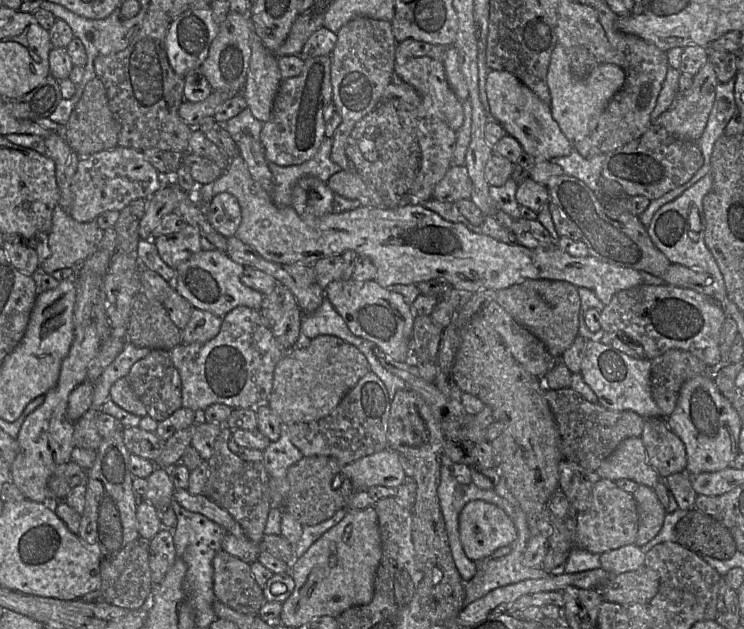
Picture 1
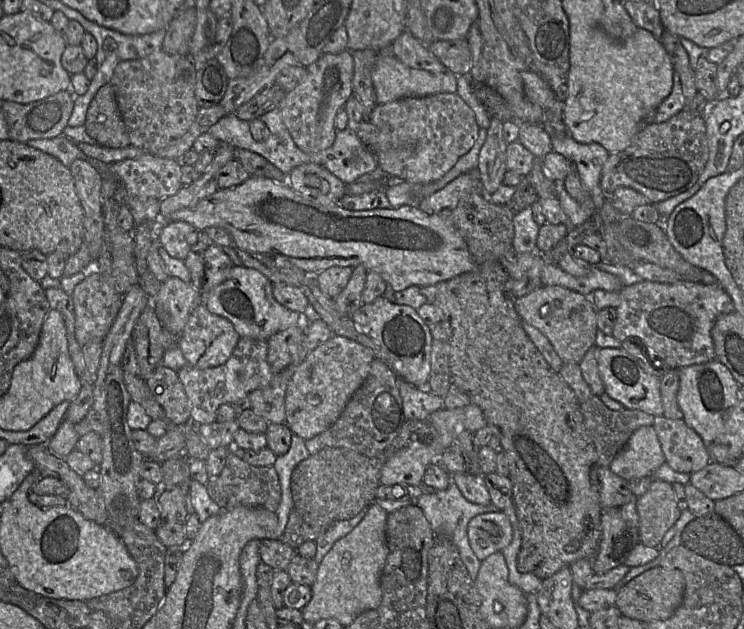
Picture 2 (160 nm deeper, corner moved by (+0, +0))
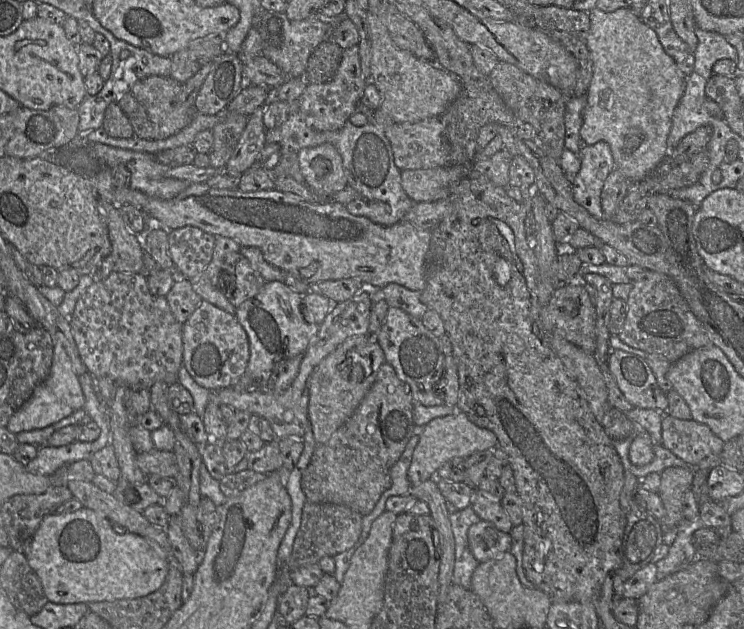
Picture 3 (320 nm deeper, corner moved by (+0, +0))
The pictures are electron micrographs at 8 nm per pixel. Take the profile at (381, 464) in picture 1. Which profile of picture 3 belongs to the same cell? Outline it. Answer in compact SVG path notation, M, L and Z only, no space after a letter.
M455 410L452 414L432 419L420 430L408 469L408 479L412 487L417 486L430 478L436 478L438 470L453 458L466 459L476 452L493 450L497 446L498 439L491 430L477 426L465 413Z

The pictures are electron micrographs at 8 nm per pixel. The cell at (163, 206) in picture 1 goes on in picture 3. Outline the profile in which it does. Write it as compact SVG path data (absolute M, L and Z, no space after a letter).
M266 105L248 115L248 122L243 130L234 152L224 166L226 175L240 177L240 175L254 166L263 155L266 147L266 127L263 123L263 110Z

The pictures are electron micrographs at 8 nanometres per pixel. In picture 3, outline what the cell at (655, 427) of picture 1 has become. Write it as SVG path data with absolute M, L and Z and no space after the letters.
M663 414L661 445L694 469L711 469L720 462L724 442L694 420Z

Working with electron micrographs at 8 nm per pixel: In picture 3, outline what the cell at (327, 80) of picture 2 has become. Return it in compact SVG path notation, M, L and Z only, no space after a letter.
M358 46L344 49L340 65L334 77L324 83L308 83L302 94L296 99L298 108L306 125L315 131L340 130L355 112L366 87L363 79Z

